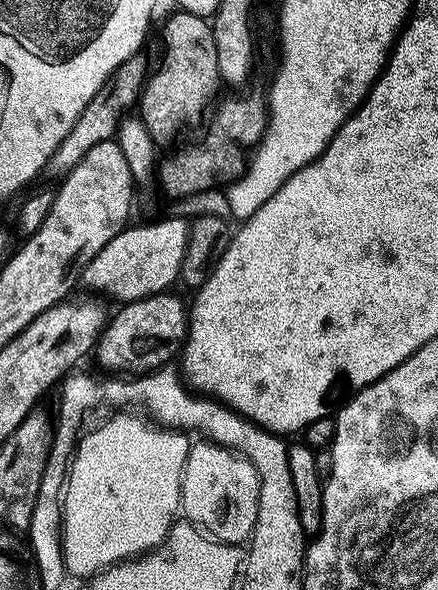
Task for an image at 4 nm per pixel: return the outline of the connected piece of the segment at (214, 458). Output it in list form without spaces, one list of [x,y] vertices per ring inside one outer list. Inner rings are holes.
[[[210,442],[192,443],[191,453],[183,471],[181,500],[186,501],[186,513],[210,528],[251,528],[257,530],[261,482],[251,460],[232,448]]]

